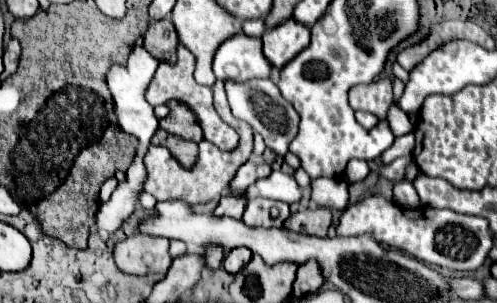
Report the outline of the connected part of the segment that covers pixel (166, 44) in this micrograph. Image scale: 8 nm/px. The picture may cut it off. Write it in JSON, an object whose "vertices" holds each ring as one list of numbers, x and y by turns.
{"vertices":[[149,20,149,28,145,32,145,48,161,62,175,64,177,54,175,48,179,44,177,32,171,20]]}

